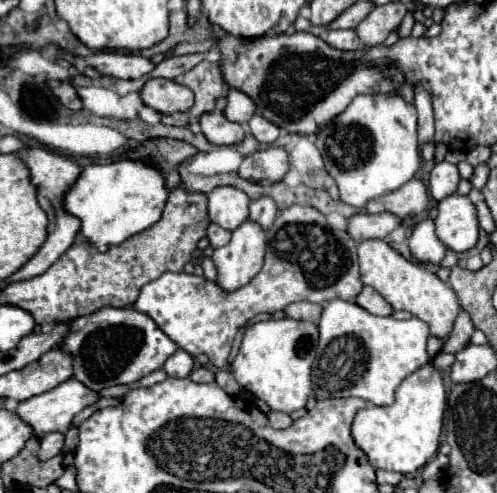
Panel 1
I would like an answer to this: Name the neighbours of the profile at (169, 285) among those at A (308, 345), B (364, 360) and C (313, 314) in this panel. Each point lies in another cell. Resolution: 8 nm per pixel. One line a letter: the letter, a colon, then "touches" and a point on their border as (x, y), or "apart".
A: touches (247, 324)
B: touches (339, 298)
C: touches (302, 300)

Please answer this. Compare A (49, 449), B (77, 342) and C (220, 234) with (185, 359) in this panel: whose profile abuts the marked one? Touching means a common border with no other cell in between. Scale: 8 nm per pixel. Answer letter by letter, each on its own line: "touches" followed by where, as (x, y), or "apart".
A: apart
B: touches (169, 356)
C: apart

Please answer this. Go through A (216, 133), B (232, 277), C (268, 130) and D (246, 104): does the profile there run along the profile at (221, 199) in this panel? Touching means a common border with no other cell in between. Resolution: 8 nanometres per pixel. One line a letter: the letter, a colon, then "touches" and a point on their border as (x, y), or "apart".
A: apart
B: touches (238, 225)
C: apart
D: apart

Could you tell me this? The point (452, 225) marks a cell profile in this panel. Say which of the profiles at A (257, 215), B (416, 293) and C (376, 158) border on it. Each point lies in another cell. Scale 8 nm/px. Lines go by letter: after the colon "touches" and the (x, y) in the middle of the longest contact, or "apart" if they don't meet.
A: apart
B: apart
C: apart

